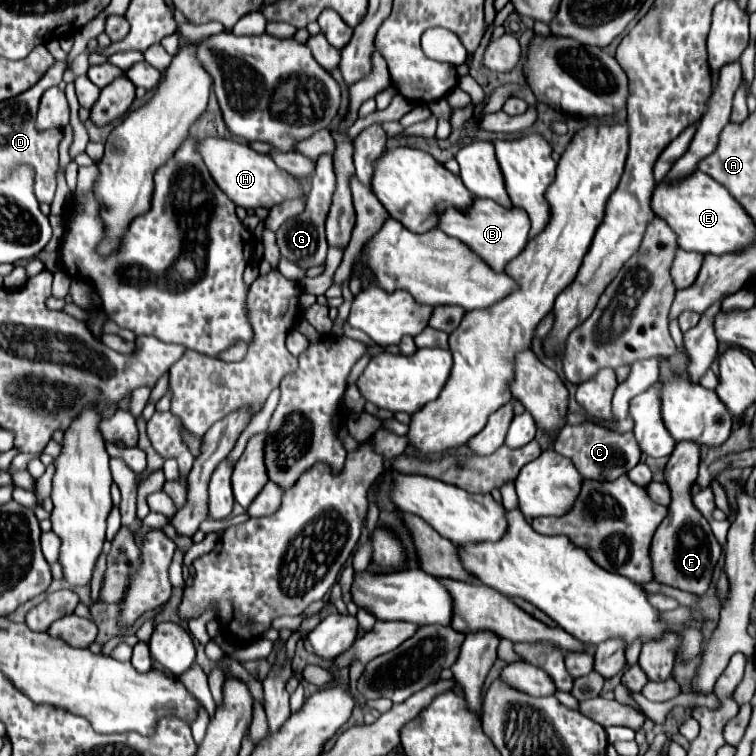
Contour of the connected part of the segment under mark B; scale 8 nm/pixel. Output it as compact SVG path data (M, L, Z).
M475 197L473 203L465 209L449 207L447 211L443 211L437 229L447 233L449 237L457 237L459 241L463 241L475 255L479 255L485 263L489 263L489 267L493 267L493 271L503 271L505 265L511 259L515 259L527 245L529 217L525 211L521 211L517 207L505 209L491 199Z

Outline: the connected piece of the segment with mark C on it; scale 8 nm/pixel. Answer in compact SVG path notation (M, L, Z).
M585 421L579 425L565 425L563 431L559 433L559 437L553 443L555 451L569 457L577 469L581 471L581 475L585 479L593 479L593 481L611 481L617 479L625 473L629 473L641 457L641 449L633 437L633 433L617 433L611 429L605 429L593 421Z

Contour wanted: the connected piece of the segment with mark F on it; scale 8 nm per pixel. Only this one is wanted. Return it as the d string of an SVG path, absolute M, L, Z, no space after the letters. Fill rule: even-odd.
M693 441L677 443L665 467L665 481L671 489L669 513L655 531L651 543L651 559L655 581L701 595L709 587L711 573L721 555L721 545L717 543L707 519L693 505L691 487L697 479L697 469L699 469L699 445Z

